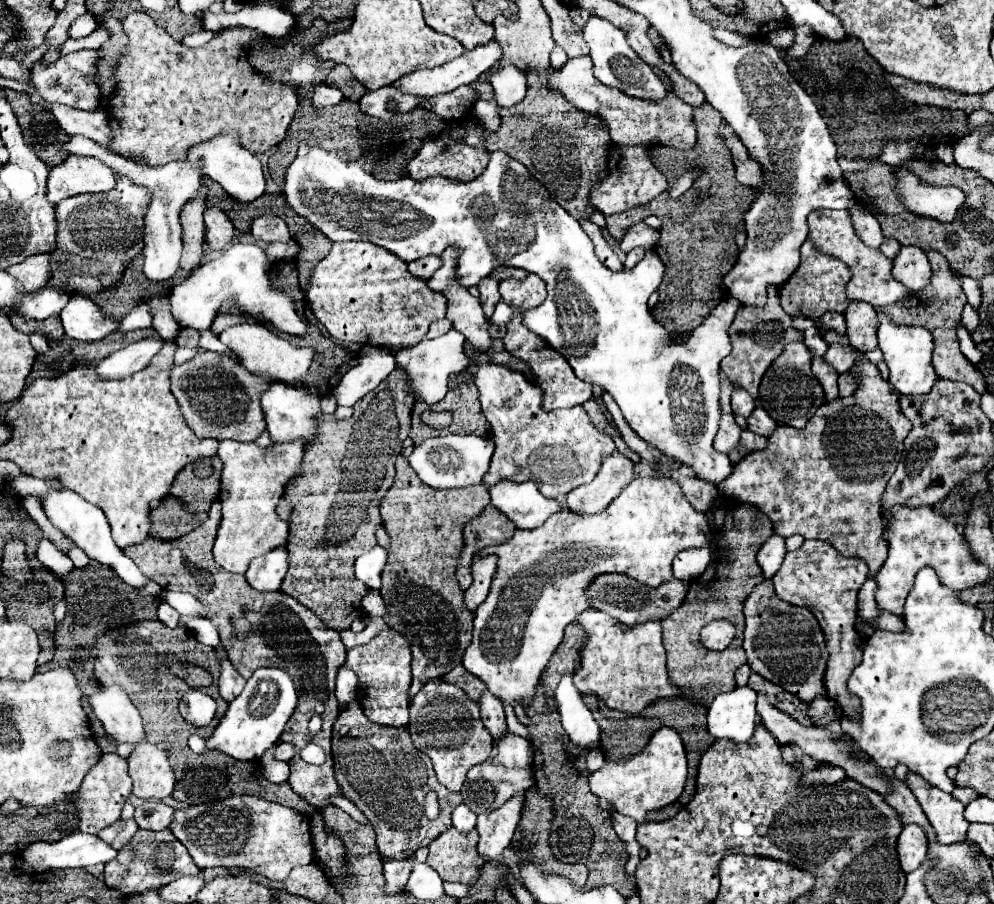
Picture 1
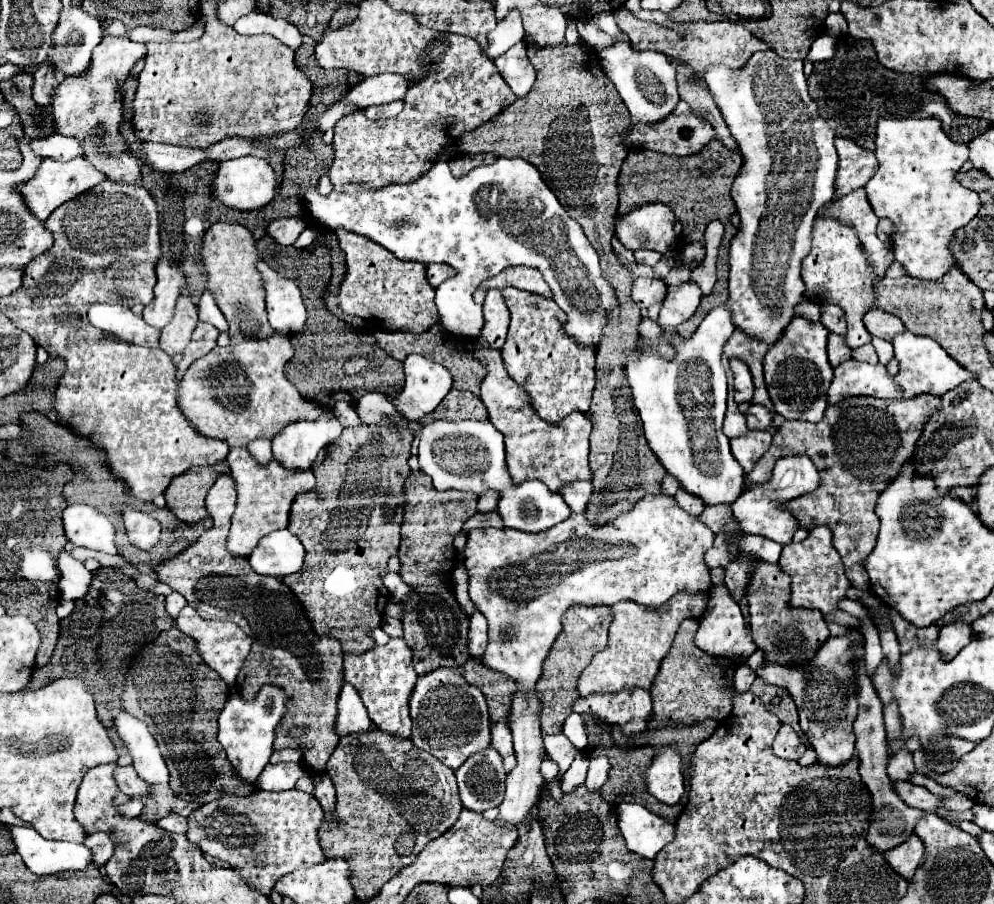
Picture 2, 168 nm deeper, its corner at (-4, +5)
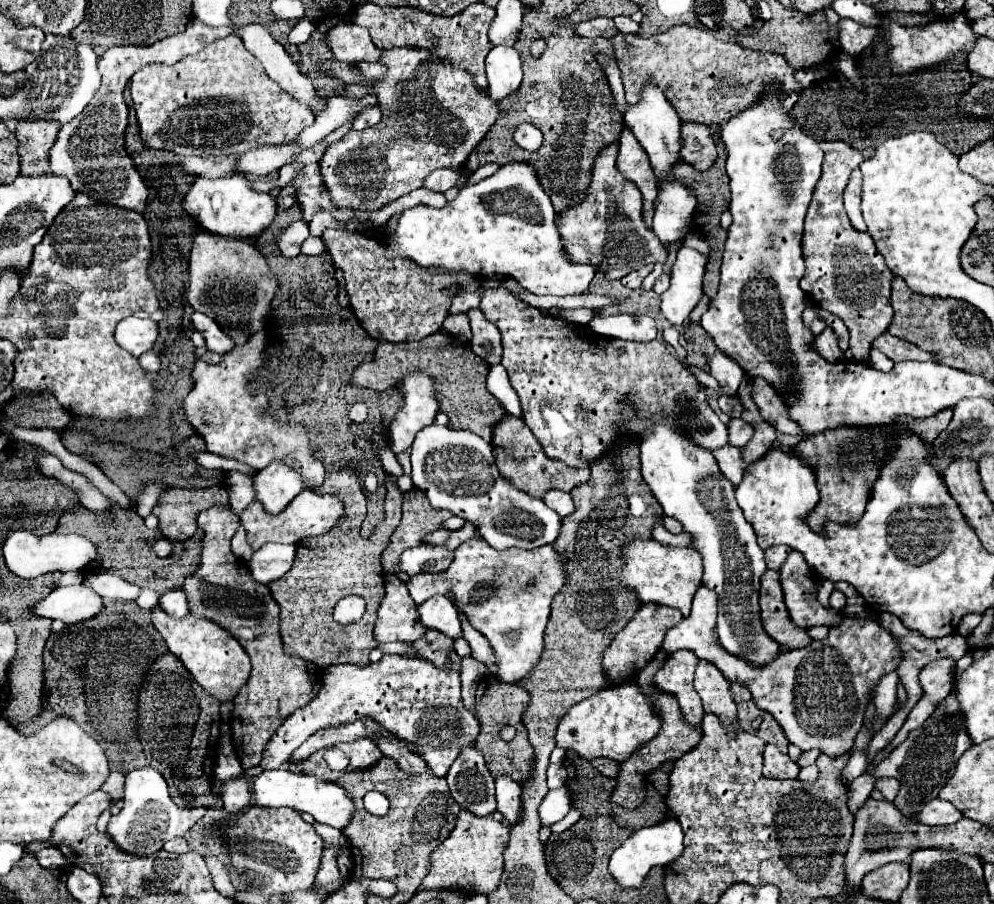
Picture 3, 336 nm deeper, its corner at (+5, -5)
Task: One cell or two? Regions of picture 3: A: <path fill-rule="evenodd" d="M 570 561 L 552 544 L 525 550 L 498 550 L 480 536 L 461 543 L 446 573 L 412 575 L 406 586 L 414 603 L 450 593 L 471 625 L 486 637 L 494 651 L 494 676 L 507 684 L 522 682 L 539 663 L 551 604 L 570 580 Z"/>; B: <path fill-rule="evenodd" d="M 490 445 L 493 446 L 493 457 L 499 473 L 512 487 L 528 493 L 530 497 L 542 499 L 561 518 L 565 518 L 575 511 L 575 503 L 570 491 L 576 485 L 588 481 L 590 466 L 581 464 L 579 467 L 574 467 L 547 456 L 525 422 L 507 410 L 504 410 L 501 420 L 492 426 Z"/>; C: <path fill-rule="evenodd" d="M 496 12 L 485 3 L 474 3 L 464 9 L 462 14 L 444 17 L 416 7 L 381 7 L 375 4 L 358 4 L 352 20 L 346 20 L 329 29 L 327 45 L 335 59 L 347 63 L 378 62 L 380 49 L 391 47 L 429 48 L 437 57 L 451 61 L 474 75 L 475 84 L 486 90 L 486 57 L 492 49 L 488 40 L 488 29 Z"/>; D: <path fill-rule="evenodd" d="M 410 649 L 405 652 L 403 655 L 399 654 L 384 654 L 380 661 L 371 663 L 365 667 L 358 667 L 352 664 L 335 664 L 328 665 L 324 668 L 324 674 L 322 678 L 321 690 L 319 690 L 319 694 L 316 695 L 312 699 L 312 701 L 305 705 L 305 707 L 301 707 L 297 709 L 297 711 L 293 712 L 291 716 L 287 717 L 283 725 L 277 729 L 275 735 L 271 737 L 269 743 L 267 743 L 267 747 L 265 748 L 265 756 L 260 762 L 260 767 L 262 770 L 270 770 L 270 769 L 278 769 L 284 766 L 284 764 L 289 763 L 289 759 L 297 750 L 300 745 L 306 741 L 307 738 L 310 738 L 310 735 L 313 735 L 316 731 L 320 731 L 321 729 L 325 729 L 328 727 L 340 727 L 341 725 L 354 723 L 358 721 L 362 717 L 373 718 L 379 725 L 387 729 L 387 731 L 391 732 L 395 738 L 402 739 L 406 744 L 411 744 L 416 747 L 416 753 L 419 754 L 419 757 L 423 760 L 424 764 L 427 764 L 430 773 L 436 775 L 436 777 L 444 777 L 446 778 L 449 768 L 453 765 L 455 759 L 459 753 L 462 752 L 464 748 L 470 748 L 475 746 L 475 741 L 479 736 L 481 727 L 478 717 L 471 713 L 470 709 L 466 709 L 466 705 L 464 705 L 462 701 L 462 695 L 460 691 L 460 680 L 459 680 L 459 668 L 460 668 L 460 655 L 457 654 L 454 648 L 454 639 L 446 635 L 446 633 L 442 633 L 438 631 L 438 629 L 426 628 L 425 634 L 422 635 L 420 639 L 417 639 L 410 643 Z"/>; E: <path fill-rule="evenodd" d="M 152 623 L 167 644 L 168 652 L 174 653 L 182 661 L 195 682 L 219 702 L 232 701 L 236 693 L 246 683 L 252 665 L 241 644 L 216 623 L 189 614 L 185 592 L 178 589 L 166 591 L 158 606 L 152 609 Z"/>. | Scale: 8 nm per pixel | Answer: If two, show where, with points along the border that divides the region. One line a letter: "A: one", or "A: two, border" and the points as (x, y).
A: one
B: two, border (569, 492), (553, 488), (542, 498)
C: two, border (351, 20), (368, 31), (370, 39), (379, 49)
D: two, border (404, 655), (423, 658), (438, 668), (455, 670), (457, 672)
E: two, border (157, 606), (170, 617), (177, 618), (188, 614)

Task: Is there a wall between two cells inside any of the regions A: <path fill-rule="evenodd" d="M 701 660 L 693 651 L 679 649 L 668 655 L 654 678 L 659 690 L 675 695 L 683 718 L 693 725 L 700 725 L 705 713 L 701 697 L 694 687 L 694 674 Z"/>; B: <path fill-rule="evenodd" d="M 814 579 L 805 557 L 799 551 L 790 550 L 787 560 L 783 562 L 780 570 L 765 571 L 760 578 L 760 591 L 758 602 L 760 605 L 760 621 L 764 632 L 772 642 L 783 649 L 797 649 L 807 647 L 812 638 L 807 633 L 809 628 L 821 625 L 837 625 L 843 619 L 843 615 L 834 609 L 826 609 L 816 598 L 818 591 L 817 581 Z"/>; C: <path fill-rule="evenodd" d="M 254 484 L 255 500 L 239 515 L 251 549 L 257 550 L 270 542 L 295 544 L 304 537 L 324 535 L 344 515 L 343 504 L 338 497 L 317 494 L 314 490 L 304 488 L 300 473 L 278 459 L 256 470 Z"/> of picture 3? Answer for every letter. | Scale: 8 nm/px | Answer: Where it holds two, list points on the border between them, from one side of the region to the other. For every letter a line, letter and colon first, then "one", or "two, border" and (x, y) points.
A: one
B: two, border (780, 570), (780, 585), (788, 615), (798, 626), (808, 629)
C: two, border (303, 487), (282, 509), (275, 513), (270, 512), (255, 500)

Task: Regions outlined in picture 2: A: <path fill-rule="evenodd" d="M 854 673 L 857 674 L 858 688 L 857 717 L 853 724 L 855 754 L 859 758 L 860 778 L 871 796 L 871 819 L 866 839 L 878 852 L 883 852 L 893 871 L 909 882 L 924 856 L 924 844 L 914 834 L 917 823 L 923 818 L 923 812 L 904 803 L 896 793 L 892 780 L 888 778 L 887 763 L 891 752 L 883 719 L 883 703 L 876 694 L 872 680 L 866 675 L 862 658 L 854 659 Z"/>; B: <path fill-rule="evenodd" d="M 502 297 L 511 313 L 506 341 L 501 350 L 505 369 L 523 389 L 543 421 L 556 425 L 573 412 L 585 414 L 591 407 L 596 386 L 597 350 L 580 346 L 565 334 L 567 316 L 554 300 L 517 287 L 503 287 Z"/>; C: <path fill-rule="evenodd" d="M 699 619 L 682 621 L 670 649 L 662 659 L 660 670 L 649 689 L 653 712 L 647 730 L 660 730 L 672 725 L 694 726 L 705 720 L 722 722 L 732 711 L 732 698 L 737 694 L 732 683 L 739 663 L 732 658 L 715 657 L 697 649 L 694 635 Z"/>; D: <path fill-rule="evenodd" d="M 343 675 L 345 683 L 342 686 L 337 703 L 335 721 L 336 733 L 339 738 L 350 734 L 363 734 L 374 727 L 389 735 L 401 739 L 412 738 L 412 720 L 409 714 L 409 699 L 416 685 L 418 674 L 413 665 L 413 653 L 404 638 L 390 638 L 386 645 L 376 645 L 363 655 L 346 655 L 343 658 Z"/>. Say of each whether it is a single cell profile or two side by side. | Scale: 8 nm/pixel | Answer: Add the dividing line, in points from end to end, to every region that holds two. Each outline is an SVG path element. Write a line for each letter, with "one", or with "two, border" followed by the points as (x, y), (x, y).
A: two, border (913, 834), (905, 841), (883, 852)
B: one
C: one
D: two, border (345, 682), (356, 691), (374, 726)

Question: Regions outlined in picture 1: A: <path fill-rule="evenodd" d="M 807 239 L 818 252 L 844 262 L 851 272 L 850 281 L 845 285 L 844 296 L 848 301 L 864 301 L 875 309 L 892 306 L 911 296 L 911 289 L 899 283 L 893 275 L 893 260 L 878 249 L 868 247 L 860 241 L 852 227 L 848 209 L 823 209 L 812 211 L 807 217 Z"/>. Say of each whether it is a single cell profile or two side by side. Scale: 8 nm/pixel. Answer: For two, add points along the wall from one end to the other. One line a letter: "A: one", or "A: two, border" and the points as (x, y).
A: one

